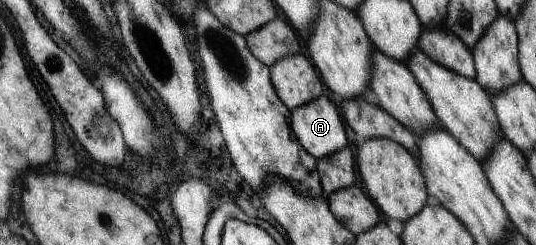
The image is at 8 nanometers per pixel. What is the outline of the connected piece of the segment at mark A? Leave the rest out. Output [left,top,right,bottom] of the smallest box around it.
[292,95,346,158]

